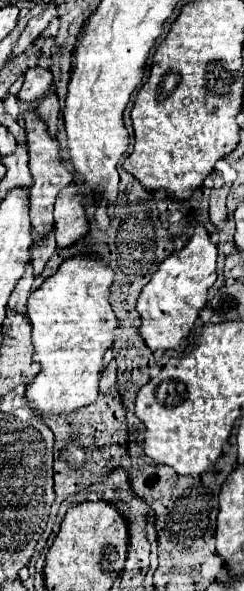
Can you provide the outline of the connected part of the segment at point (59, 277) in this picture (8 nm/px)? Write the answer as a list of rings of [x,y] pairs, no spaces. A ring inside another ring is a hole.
[[[75,256],[65,260],[61,268],[47,278],[41,288],[37,288],[27,302],[27,316],[33,324],[33,346],[35,346],[35,360],[41,364],[41,372],[35,380],[27,386],[25,398],[29,408],[37,416],[47,414],[71,414],[77,408],[89,406],[97,398],[99,386],[99,372],[101,372],[101,358],[107,348],[111,348],[115,340],[117,318],[109,304],[109,286],[113,282],[113,270],[105,266],[101,260],[95,258],[81,258]]]

